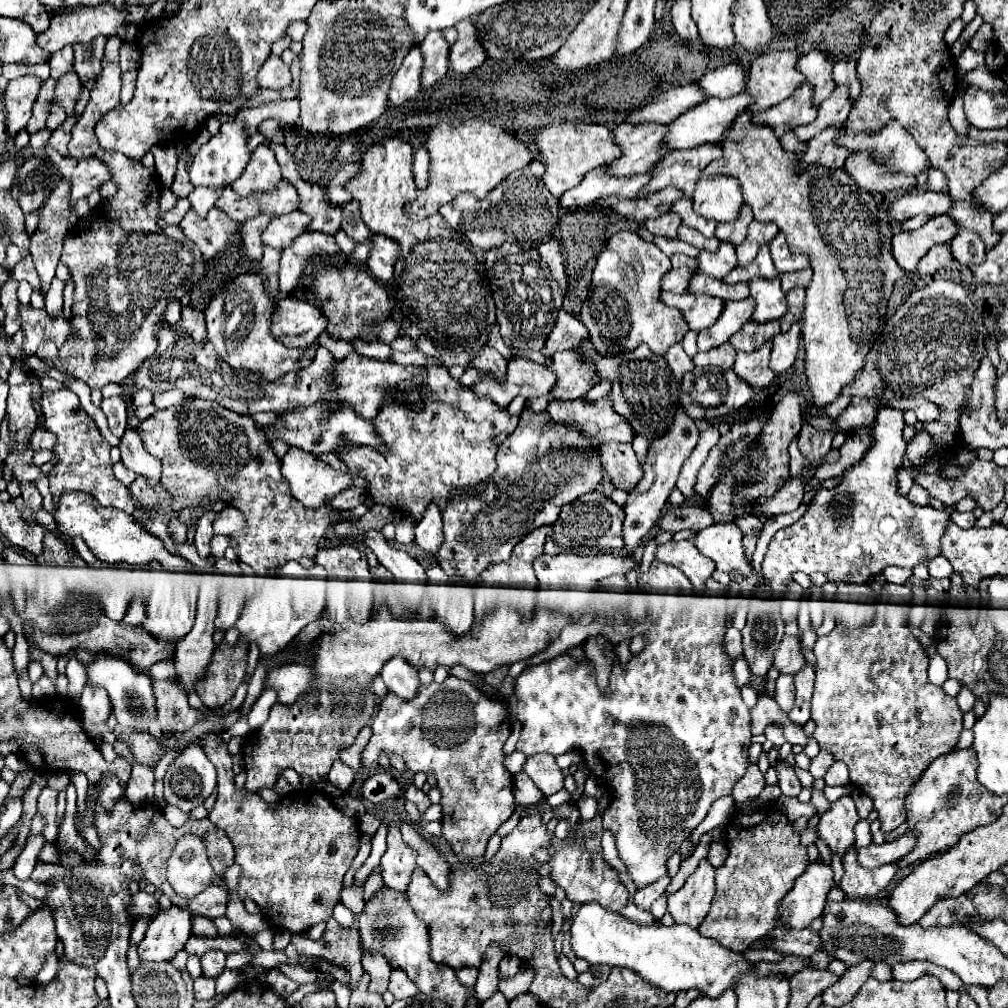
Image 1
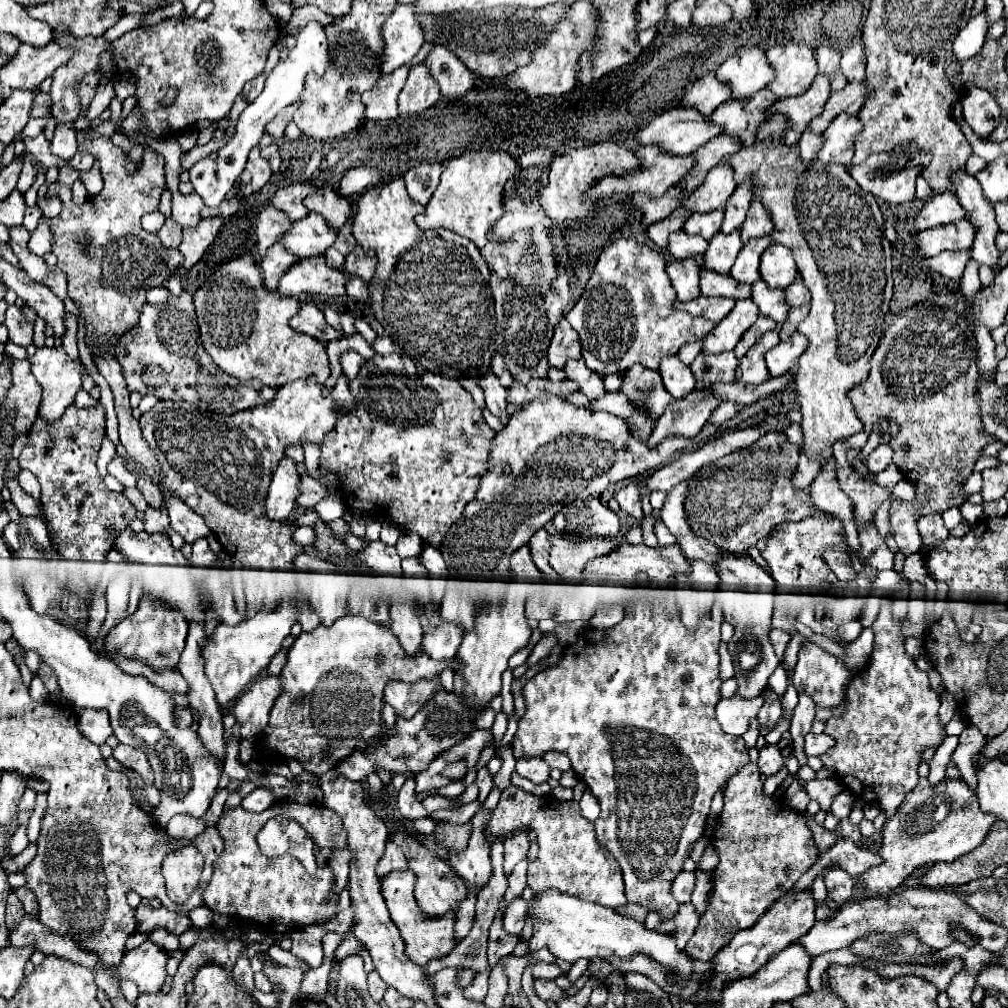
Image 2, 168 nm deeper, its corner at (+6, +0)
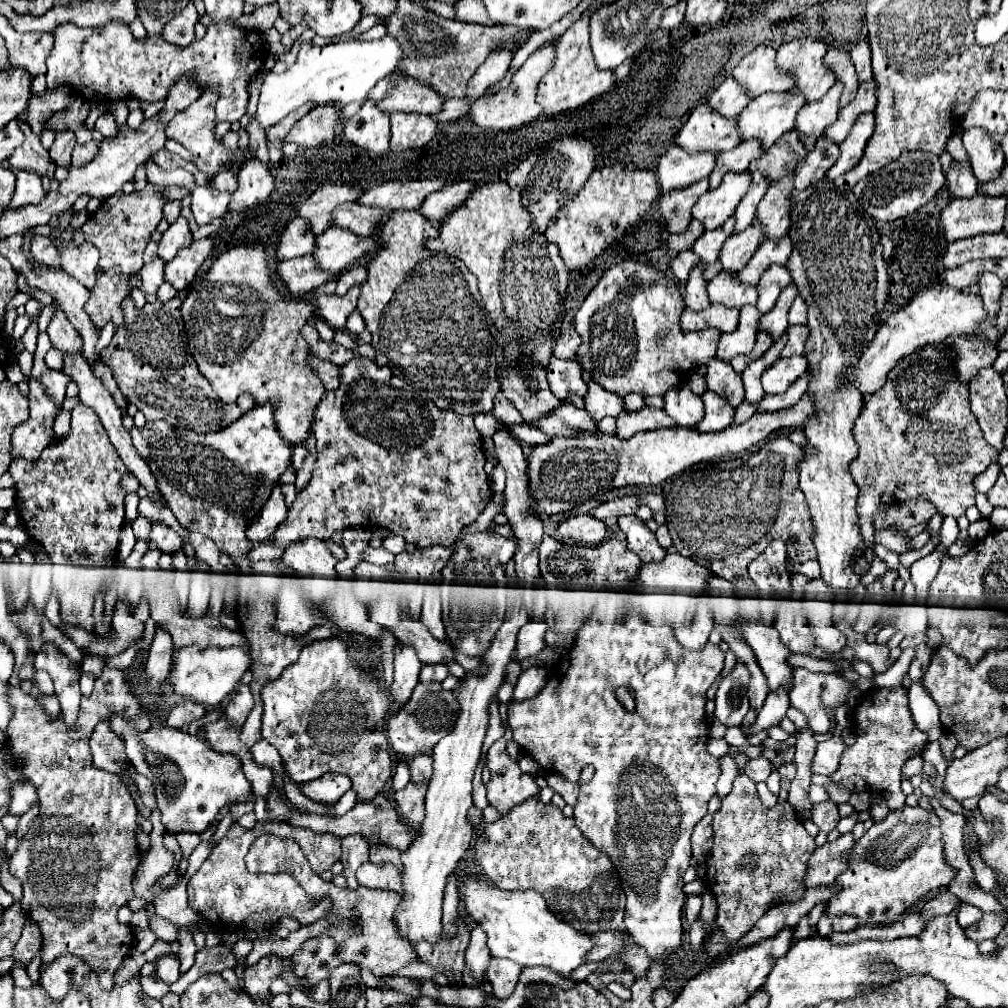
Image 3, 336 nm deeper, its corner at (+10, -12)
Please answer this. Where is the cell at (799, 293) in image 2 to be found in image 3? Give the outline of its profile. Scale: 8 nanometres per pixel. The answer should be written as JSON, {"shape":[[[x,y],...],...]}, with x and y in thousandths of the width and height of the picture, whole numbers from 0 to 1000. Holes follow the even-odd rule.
{"shape":[[[790,293],[786,305],[784,305],[784,322],[798,322],[800,320],[800,301],[794,297],[794,293]]]}

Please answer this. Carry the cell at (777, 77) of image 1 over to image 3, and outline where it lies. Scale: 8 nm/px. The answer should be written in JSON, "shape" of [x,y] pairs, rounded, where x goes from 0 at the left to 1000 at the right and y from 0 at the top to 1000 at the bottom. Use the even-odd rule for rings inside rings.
{"shape":[[[796,37],[778,43],[770,53],[770,66],[788,76],[784,92],[796,92],[802,102],[813,98],[829,80],[815,64],[819,49],[817,41]]]}

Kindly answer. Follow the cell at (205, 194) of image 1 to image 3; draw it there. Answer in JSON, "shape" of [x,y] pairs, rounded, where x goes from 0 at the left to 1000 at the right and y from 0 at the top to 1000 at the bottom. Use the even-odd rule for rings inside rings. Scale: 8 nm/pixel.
{"shape":[[[179,213],[161,232],[159,241],[157,241],[157,253],[163,259],[169,259],[175,255],[175,249],[179,245],[187,245],[188,241],[190,241],[190,229],[187,225],[187,219]]]}

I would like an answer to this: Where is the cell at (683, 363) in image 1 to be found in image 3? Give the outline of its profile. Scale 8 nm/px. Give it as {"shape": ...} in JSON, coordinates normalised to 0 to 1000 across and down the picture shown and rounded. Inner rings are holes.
{"shape":[[[669,382],[659,390],[659,408],[673,424],[688,424],[696,416],[696,396],[683,382]]]}

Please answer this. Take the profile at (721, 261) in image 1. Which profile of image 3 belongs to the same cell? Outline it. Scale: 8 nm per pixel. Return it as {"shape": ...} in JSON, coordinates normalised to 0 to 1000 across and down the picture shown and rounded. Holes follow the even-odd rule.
{"shape":[[[746,221],[736,231],[724,233],[712,253],[712,259],[716,261],[716,269],[720,269],[724,273],[734,269],[740,263],[740,257],[744,257],[744,253],[748,253],[748,249],[752,247],[754,241],[756,241],[756,229],[754,229],[752,221]]]}

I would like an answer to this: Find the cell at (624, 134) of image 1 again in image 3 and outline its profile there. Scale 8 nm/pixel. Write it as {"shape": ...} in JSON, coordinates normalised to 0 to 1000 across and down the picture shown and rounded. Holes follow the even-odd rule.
{"shape":[[[702,104],[687,108],[679,126],[669,134],[669,144],[679,150],[718,150],[734,140],[728,118],[718,118]]]}

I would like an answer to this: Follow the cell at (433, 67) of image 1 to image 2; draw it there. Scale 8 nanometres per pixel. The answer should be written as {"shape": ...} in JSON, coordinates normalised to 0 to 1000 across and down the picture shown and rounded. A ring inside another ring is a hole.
{"shape":[[[421,64],[409,66],[405,80],[403,80],[403,84],[401,84],[401,88],[397,90],[397,96],[395,96],[397,116],[415,114],[421,108],[433,104],[435,100],[437,100],[435,82],[431,82],[425,68]]]}

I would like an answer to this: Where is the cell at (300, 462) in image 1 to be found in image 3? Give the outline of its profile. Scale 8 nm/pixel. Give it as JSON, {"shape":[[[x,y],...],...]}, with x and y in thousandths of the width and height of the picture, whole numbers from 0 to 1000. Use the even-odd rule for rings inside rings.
{"shape":[[[274,479],[270,485],[268,495],[264,497],[264,503],[260,503],[256,515],[252,515],[252,519],[246,523],[244,531],[250,539],[262,539],[266,537],[272,527],[276,525],[276,521],[284,515],[284,499],[282,499],[282,489],[278,485],[278,481]]]}

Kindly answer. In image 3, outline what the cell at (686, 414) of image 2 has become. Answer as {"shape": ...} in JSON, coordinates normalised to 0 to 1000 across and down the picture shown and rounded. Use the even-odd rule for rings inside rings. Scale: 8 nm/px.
{"shape":[[[700,388],[696,392],[696,398],[698,398],[698,414],[690,422],[690,428],[716,428],[726,420],[728,406],[720,400],[720,396],[716,396],[706,388]]]}

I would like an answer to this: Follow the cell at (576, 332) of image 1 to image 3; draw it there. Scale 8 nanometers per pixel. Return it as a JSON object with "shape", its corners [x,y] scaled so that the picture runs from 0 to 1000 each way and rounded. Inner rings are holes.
{"shape":[[[548,352],[544,360],[544,378],[548,390],[554,396],[560,396],[565,390],[571,390],[575,394],[581,390],[577,364],[571,356],[554,356]]]}

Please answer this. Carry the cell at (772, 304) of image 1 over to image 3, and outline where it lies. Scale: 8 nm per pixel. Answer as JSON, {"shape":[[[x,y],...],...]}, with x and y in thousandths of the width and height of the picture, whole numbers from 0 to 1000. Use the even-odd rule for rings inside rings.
{"shape":[[[788,283],[780,285],[780,289],[776,289],[776,293],[772,295],[772,301],[768,303],[768,307],[754,314],[752,324],[756,328],[764,328],[764,332],[768,336],[772,336],[772,332],[776,332],[780,328],[780,324],[782,324],[782,307],[784,307],[784,301],[788,299],[790,291],[792,289],[790,289]]]}

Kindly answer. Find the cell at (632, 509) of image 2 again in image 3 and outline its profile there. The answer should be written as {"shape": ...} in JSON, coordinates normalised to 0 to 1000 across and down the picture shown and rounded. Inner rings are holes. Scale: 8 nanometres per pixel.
{"shape":[[[631,511],[613,513],[613,523],[619,527],[619,531],[623,535],[623,545],[629,547],[637,557],[659,555],[661,545],[657,545],[653,541],[649,529]]]}

